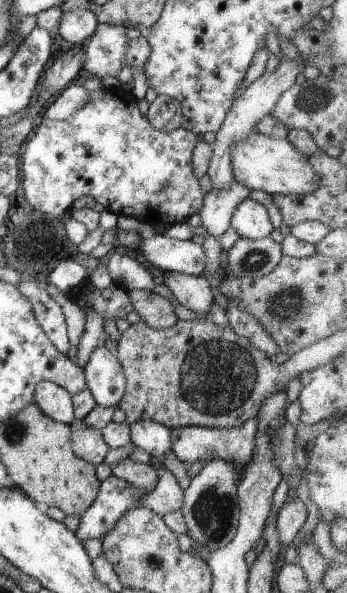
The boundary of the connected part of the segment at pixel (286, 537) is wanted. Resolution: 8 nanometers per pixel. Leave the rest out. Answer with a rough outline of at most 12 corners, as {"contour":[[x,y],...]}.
{"contour":[[297,496],[278,510],[276,528],[287,548],[307,521]]}

